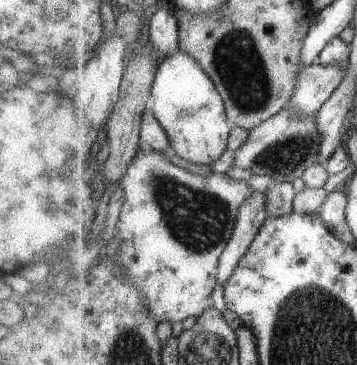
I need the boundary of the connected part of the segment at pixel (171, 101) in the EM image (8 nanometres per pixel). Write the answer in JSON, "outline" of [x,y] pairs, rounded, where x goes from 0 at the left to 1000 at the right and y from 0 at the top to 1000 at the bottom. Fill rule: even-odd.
{"outline":[[[513,137],[454,159],[440,184],[437,214],[426,238],[426,285],[420,290],[443,334],[473,373],[482,419],[535,447],[597,452],[639,408],[644,364],[653,342],[639,329],[636,290],[627,266],[569,189],[566,178]]]}

